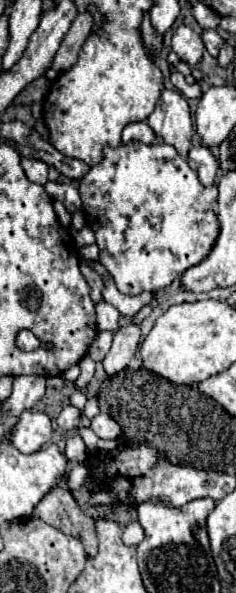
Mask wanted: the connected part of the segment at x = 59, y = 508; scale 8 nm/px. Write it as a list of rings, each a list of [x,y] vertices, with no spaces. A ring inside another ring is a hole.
[[[55,487],[55,491],[47,493],[41,499],[41,503],[35,507],[33,517],[43,519],[47,525],[51,525],[63,533],[79,535],[81,541],[85,543],[87,557],[95,555],[95,551],[97,551],[95,519],[91,519],[89,515],[85,515],[79,509],[77,501],[73,499],[73,495],[67,489]]]

